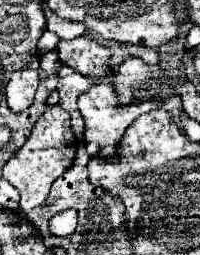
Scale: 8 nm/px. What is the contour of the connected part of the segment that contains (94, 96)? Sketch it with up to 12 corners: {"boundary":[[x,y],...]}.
{"boundary":[[108,79],[80,95],[86,151],[120,143],[124,129],[154,105],[120,111]]}

